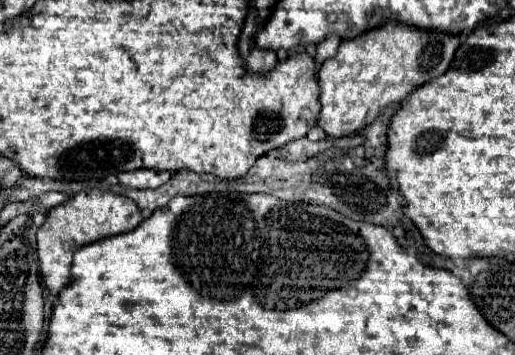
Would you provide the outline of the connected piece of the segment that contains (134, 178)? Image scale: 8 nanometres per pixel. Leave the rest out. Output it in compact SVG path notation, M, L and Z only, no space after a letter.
M135 169L127 173L119 173L119 183L133 189L157 189L169 179L171 179L171 173L161 169Z

